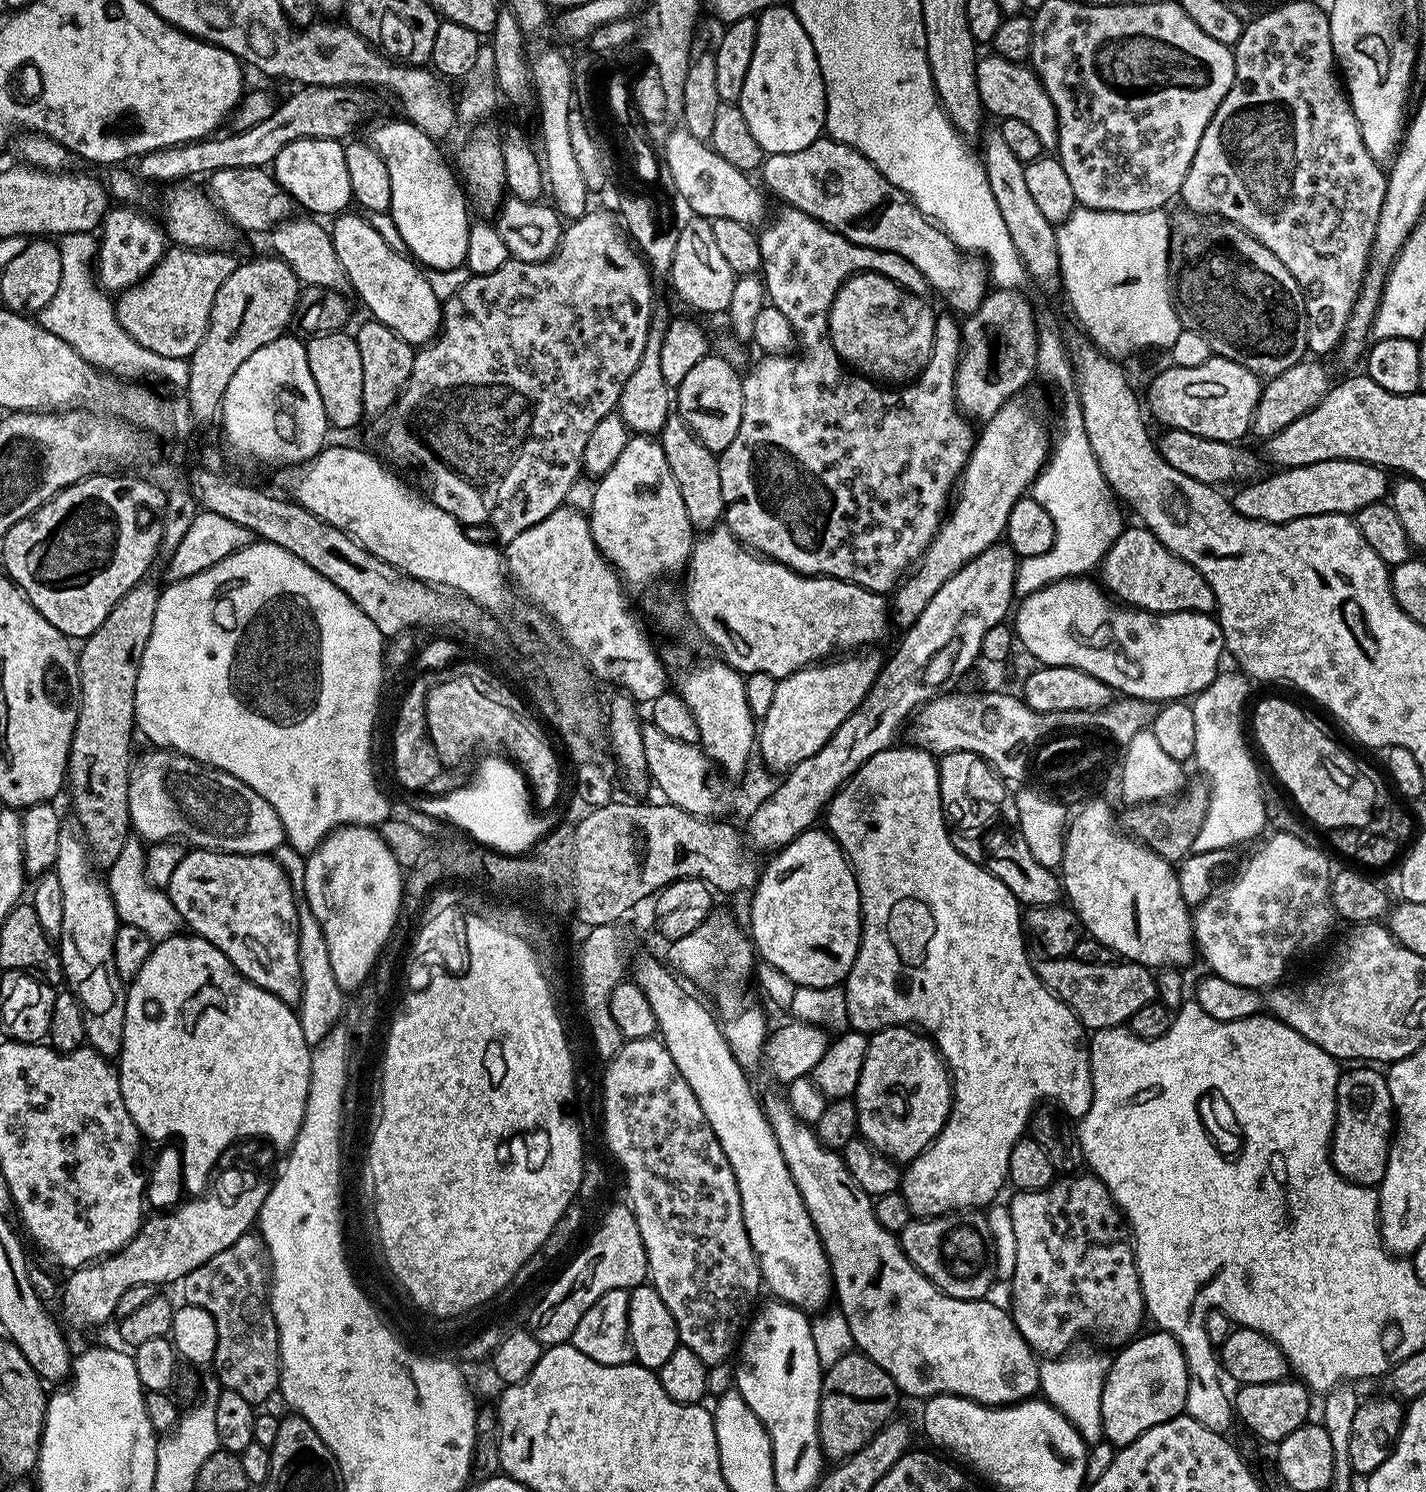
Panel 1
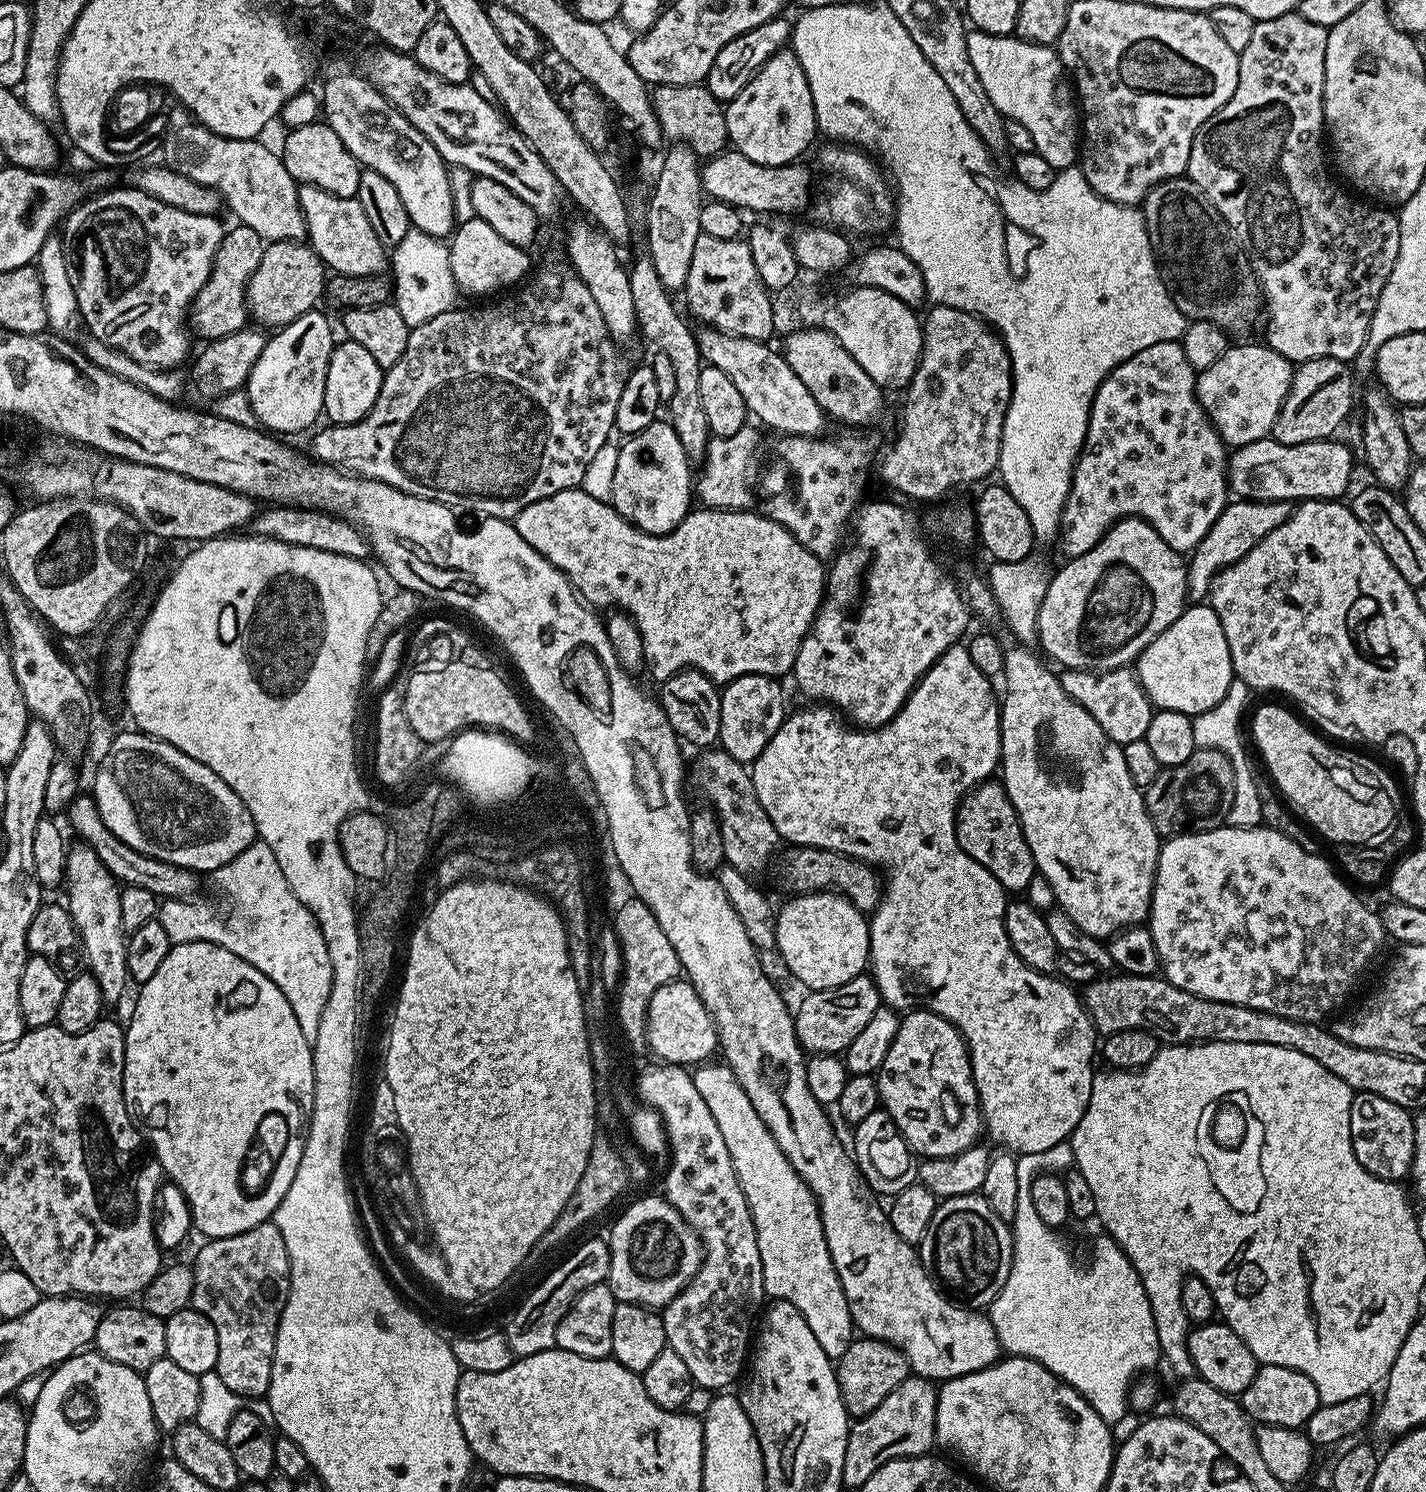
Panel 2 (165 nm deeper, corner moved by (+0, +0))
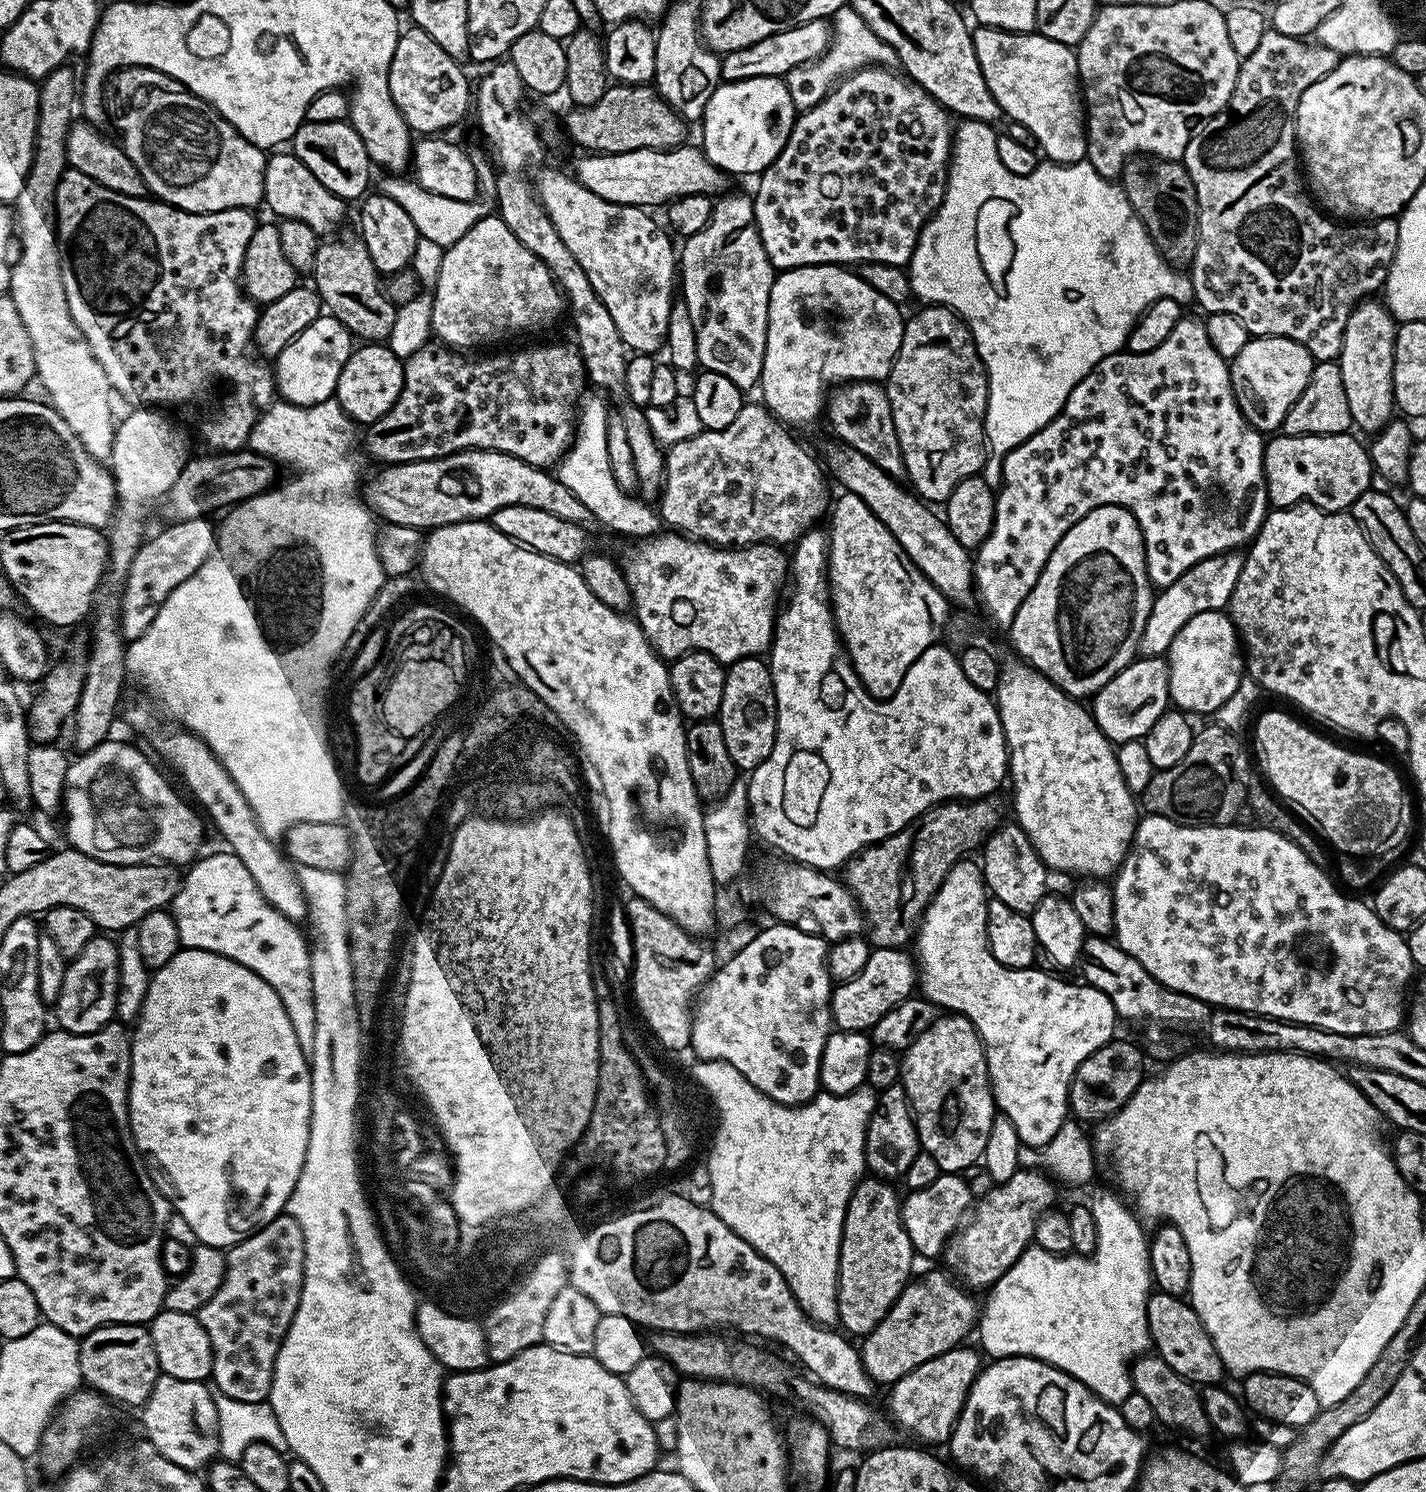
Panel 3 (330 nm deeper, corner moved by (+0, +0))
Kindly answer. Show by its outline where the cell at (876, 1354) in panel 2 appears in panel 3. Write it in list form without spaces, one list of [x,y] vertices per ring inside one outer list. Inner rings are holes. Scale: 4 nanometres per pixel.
[[[939,1271],[909,1279],[894,1306],[890,1306],[886,1318],[874,1326],[871,1334],[863,1337],[859,1345],[862,1366],[877,1386],[897,1384],[903,1376],[910,1374],[910,1370],[914,1370],[914,1366],[922,1366],[922,1362],[946,1354],[946,1350],[963,1341],[960,1339],[971,1328],[973,1331],[977,1327],[978,1300],[976,1304],[972,1297],[975,1295],[957,1283],[947,1271]]]

